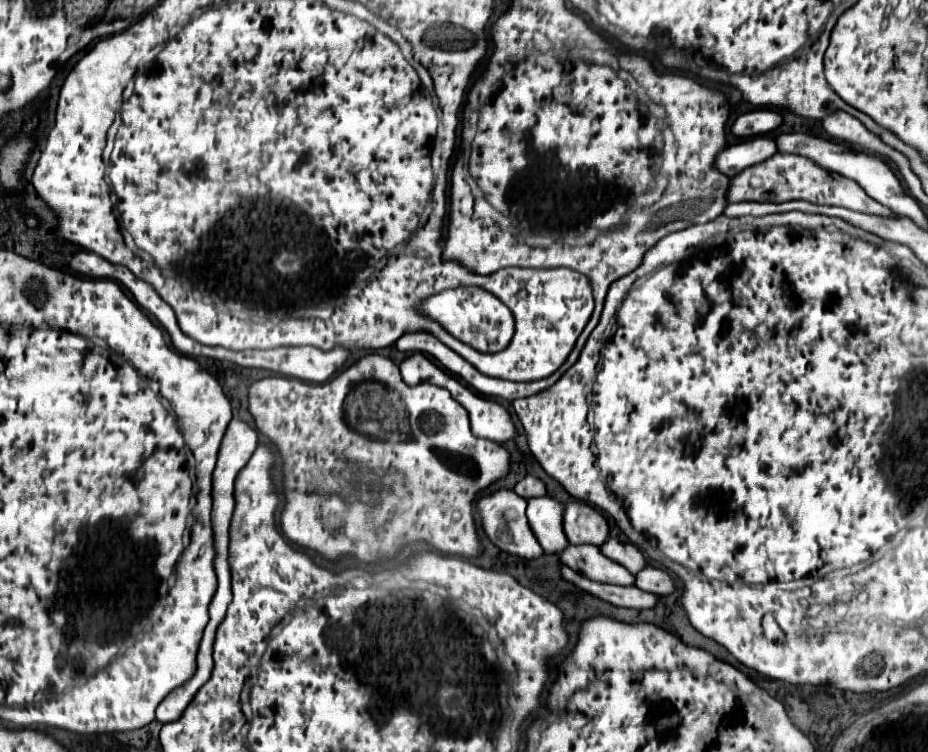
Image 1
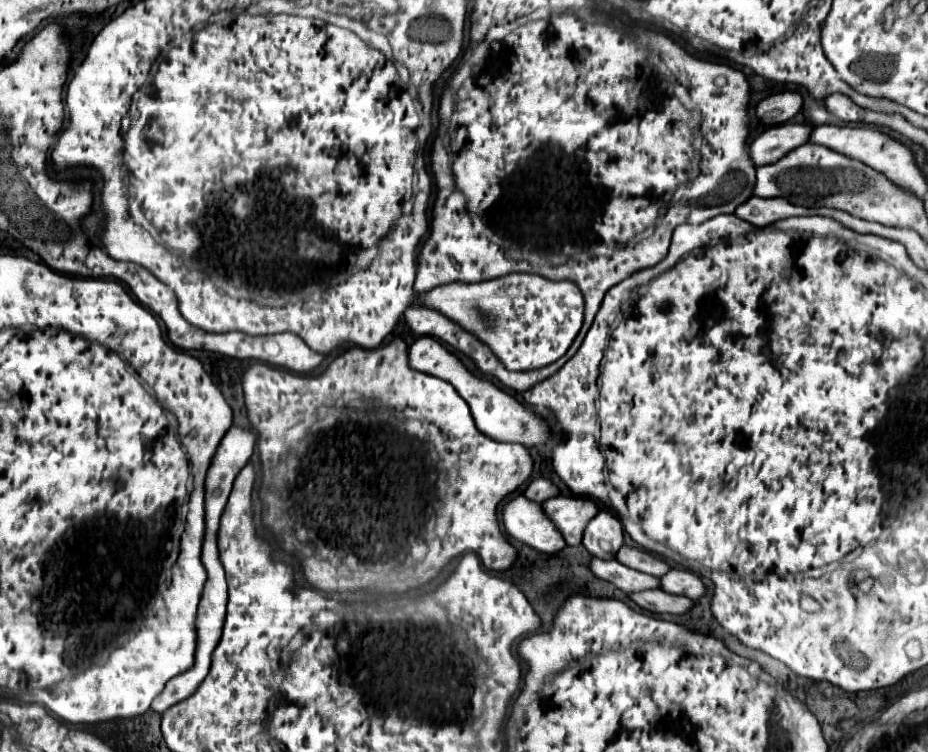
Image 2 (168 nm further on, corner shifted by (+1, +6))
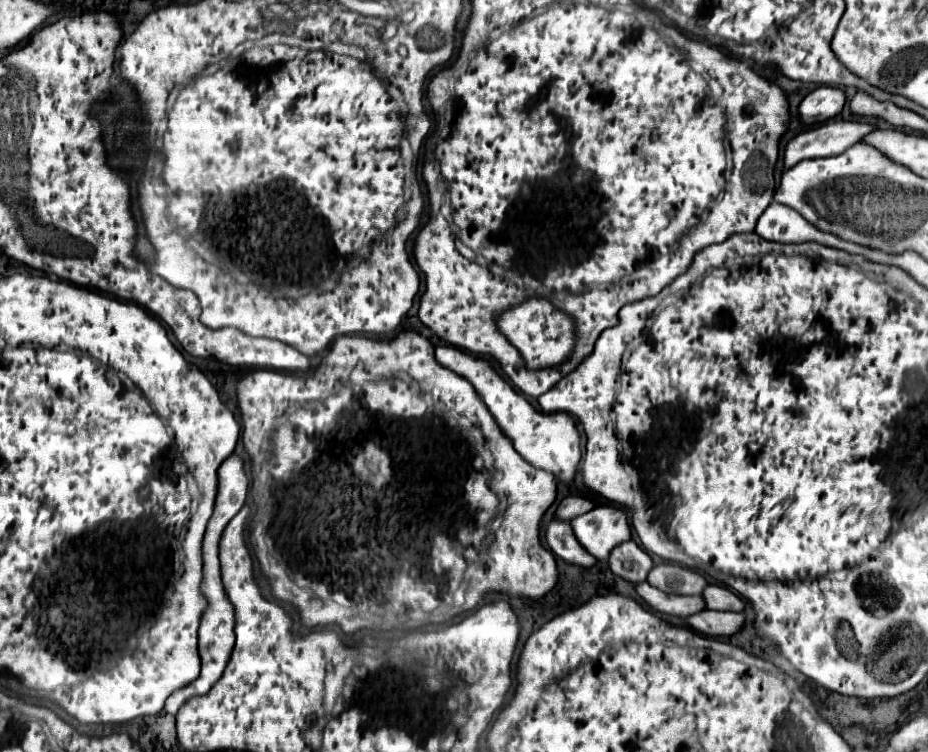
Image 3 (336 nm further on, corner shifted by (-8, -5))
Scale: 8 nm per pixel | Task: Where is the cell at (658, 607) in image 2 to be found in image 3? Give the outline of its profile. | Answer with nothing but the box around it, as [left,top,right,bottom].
[687,610,745,636]

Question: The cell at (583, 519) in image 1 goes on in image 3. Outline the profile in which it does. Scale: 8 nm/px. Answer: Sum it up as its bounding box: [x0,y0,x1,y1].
[609,540,653,582]

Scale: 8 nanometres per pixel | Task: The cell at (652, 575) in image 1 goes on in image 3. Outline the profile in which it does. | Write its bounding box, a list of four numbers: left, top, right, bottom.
[703,584,745,612]

